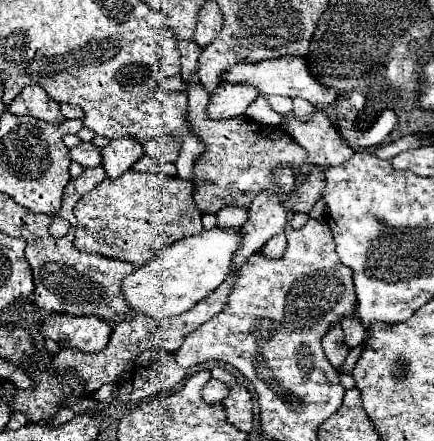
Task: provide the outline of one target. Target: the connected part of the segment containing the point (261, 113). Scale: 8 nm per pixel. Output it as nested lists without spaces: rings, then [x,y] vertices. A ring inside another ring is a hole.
[[[262,95],[260,96],[254,103],[252,103],[246,110],[246,119],[250,118],[252,121],[258,121],[258,123],[262,123],[262,125],[280,125],[280,119],[282,119],[282,115],[278,115],[270,105],[267,103],[267,97],[270,95]]]

